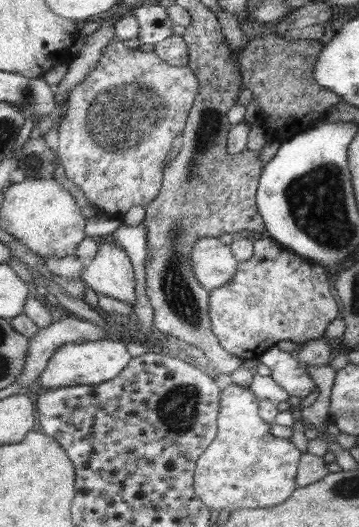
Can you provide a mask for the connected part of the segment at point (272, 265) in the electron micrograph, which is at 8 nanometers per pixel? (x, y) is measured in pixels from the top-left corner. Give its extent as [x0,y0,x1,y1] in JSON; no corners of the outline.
[210,234,339,361]

